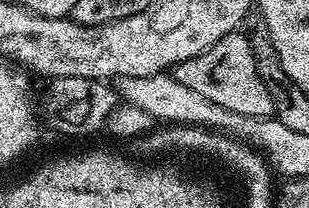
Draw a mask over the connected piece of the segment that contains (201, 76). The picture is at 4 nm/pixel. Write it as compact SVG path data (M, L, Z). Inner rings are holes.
M238 30L219 38L215 46L203 50L195 58L187 58L187 62L178 64L171 75L183 82L183 86L191 86L203 98L223 106L226 110L235 110L235 114L248 116L273 116L273 103L267 94L267 86L263 86L263 78L259 78L259 70L255 66L255 54L249 45L248 35Z

